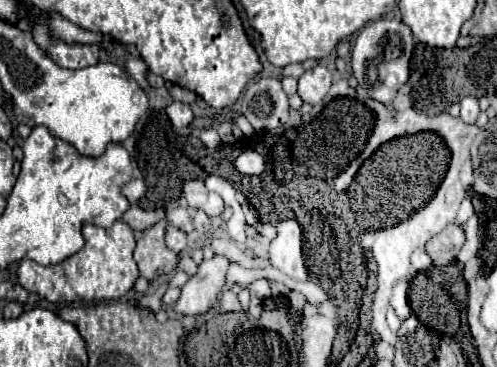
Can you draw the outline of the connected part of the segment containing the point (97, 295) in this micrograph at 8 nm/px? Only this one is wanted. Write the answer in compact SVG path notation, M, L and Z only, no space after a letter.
M115 221L111 227L97 227L97 225L85 225L83 227L85 247L71 255L69 259L43 267L35 261L23 259L17 269L19 285L27 291L35 291L39 297L51 301L51 303L73 303L73 301L109 301L123 297L137 281L139 269L133 259L135 249L135 237L127 223Z

